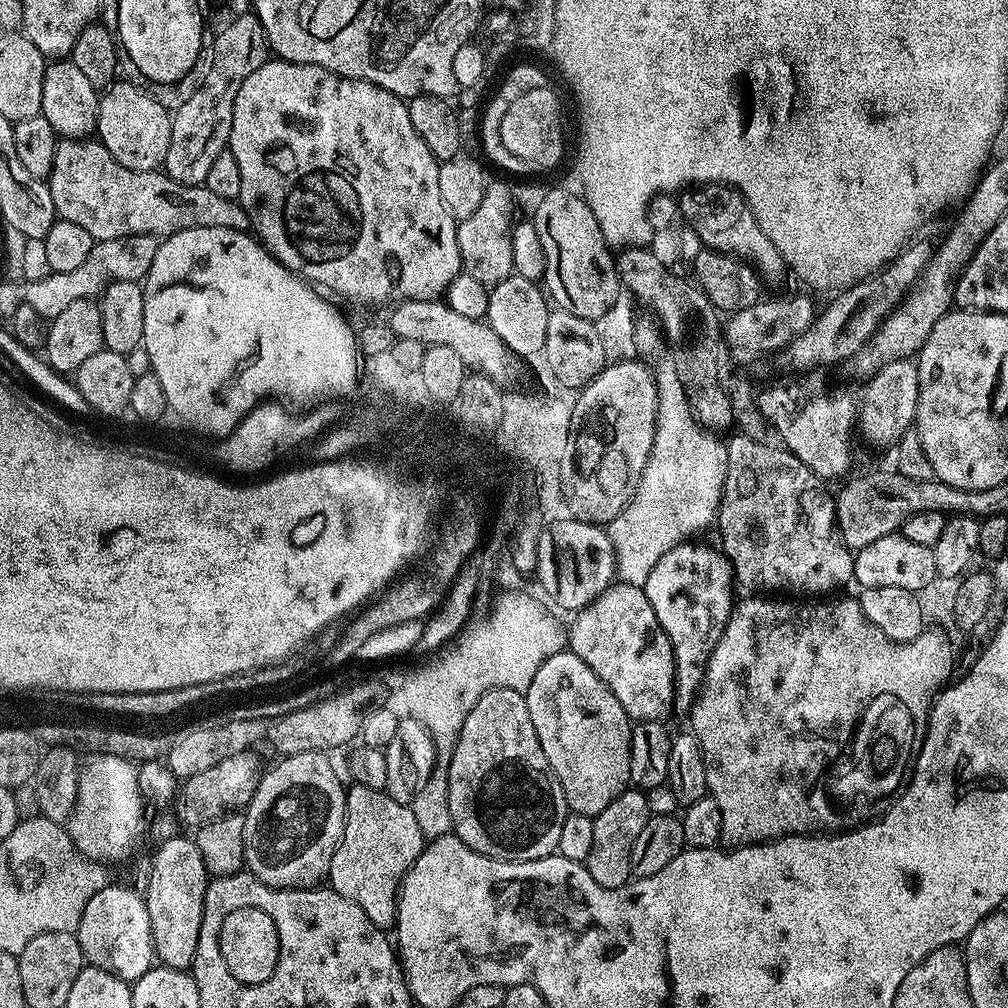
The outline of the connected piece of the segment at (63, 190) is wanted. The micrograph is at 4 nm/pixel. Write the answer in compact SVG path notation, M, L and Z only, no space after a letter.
M96 138L57 139L54 166L46 183L57 217L82 226L96 242L132 235L167 238L191 228L248 232L253 227L239 200L222 198L199 184L179 184L160 170L130 170L118 163Z

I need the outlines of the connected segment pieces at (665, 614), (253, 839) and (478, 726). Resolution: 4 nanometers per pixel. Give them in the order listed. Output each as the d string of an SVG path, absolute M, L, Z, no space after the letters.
M686 542L662 554L662 558L656 563L654 575L646 578L642 585L646 598L652 600L654 614L658 614L658 622L672 647L674 684L671 711L684 714L691 713L692 706L696 703L700 686L704 683L704 671L708 669L708 659L714 646L718 646L718 638L722 638L722 630L728 625L728 618L734 607L733 585L730 583L730 565L727 559L719 558L720 560L716 561L706 545L692 543L696 542Z
M303 752L277 759L268 773L259 777L252 801L243 809L244 868L271 888L310 888L328 875L334 850L344 829L345 785L340 785L329 757L322 752Z
M495 688L486 690L474 710L466 714L454 754L448 767L448 789L450 790L451 831L470 850L483 856L499 860L537 860L556 852L562 822L568 817L568 803L562 794L562 786L546 762L542 742L538 742L538 730L530 722L528 697L518 690Z

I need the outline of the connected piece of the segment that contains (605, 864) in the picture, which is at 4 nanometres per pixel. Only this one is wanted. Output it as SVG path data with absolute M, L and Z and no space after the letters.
M629 786L625 792L618 794L618 798L614 798L614 802L610 802L610 806L606 806L606 810L602 810L602 814L594 817L594 846L586 867L598 886L621 888L633 879L630 850L634 850L634 842L638 833L646 827L649 815L647 795L641 789Z

